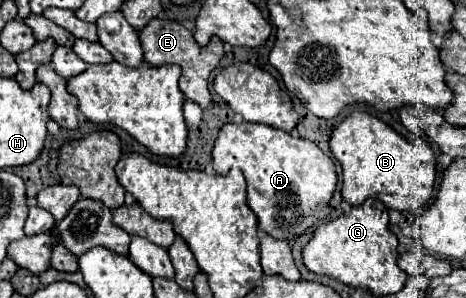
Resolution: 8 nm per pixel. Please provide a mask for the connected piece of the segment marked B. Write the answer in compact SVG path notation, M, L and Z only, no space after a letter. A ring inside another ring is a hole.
M353 110L331 132L329 148L343 168L341 196L349 204L379 198L387 208L413 210L425 206L435 184L435 154L425 142L409 142L389 124L365 110Z

